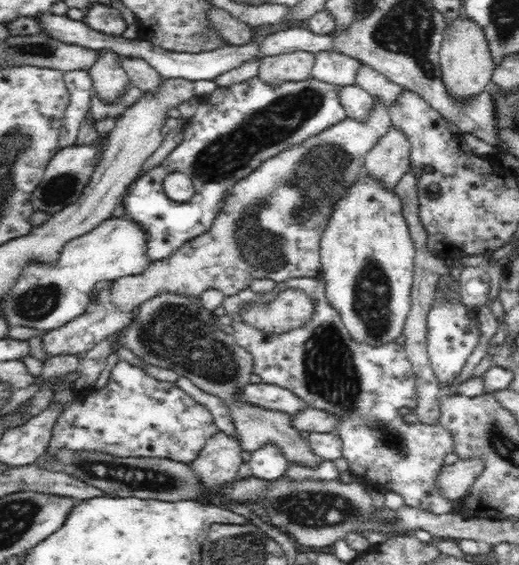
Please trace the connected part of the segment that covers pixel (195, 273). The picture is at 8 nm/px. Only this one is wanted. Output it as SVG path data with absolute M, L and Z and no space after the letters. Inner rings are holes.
M375 102L374 112L370 116L368 122L345 122L334 124L334 128L326 128L326 132L322 132L322 136L314 136L314 140L310 140L310 144L306 144L306 148L288 148L286 151L266 160L262 164L262 168L258 168L254 173L250 173L245 179L237 180L232 190L230 191L230 200L225 200L222 210L218 213L218 216L214 218L210 231L206 232L206 236L198 236L198 240L194 240L194 244L186 244L186 248L182 248L182 252L178 252L178 256L170 255L170 260L164 259L162 264L152 264L146 268L142 274L136 276L125 276L118 280L112 281L106 288L100 289L98 292L92 292L94 299L87 308L84 314L77 316L74 320L67 322L64 326L52 329L48 331L43 337L44 350L48 353L48 356L56 356L61 354L78 354L78 352L84 352L94 348L104 338L119 332L131 324L134 318L134 309L138 308L142 304L154 302L158 299L160 293L176 293L178 295L188 295L195 300L201 296L201 294L211 288L219 290L225 297L231 297L237 295L241 290L248 289L250 283L254 279L270 278L276 284L280 282L286 282L290 278L302 278L302 277L318 277L321 272L321 248L320 240L323 236L324 230L328 222L330 222L331 213L334 212L335 204L343 196L344 190L353 185L359 178L362 178L365 174L365 157L369 155L370 150L374 148L374 145L378 143L378 140L388 133L391 128L391 119L388 112L383 108L382 104Z

